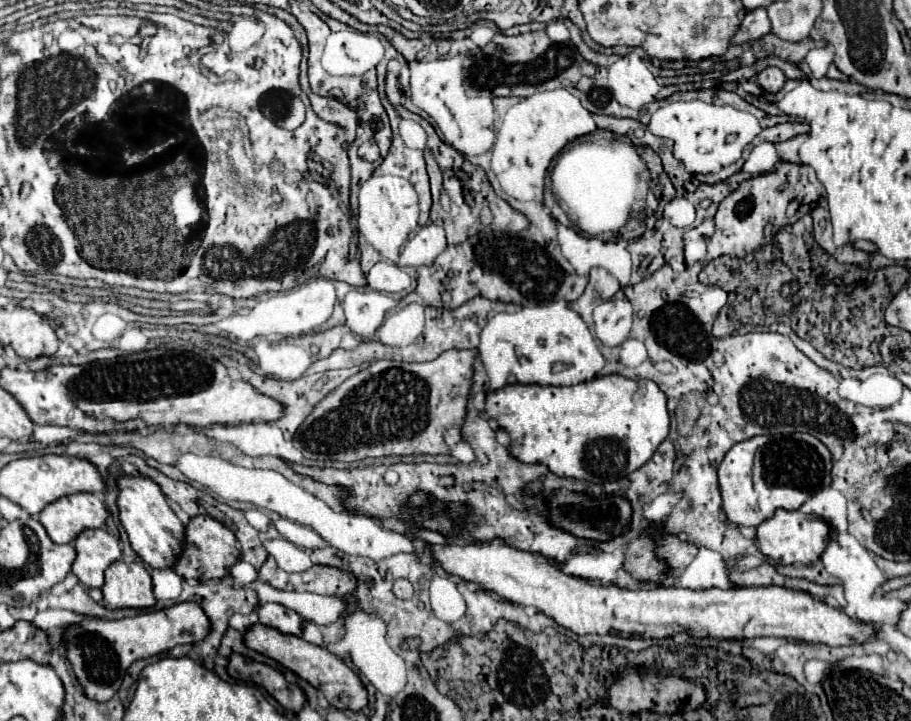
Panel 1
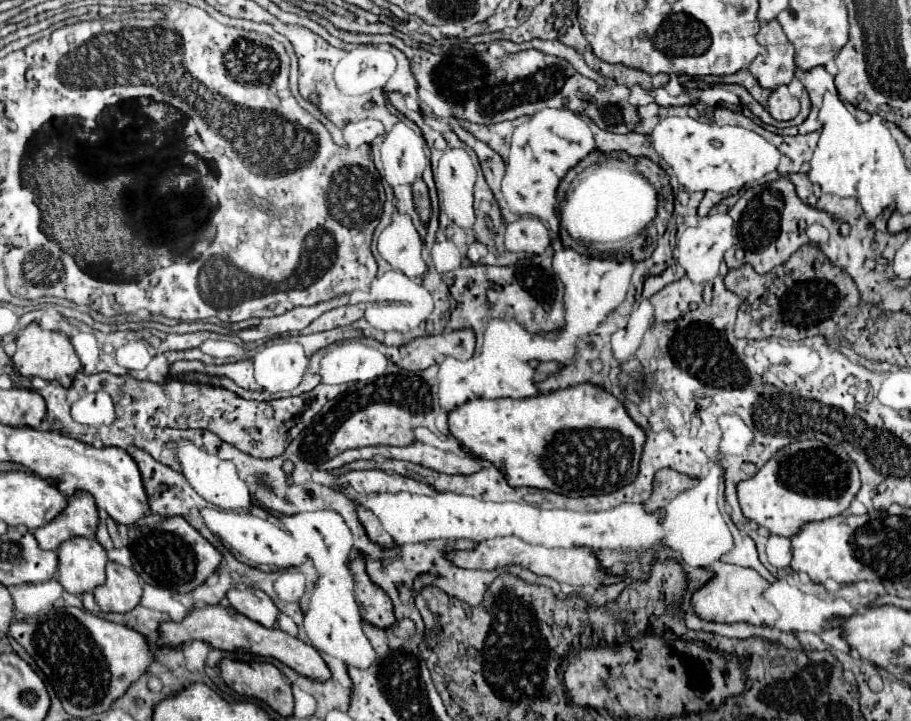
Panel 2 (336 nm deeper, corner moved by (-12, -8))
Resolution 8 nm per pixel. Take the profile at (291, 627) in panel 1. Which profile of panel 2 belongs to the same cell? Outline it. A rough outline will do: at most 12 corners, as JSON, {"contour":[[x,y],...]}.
{"contour":[[233,587],[225,599],[241,615],[273,627],[279,609],[261,589]]}

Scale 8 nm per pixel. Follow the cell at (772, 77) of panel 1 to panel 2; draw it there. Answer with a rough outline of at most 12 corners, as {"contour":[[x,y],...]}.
{"contour":[[785,85],[771,93],[767,111],[777,121],[795,119],[799,99]]}

